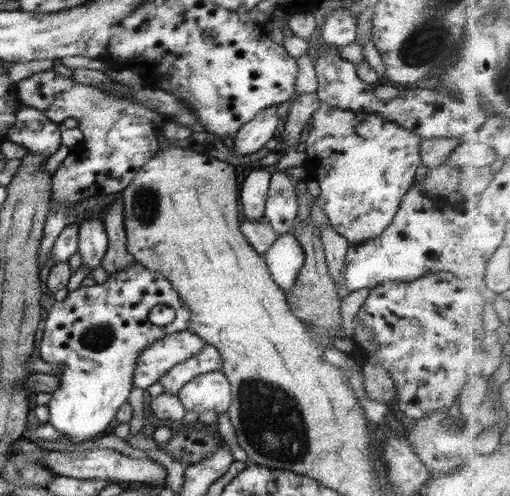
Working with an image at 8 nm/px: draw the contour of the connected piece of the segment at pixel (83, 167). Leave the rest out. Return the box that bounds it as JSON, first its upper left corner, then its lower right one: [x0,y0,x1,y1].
[17,70,164,209]

